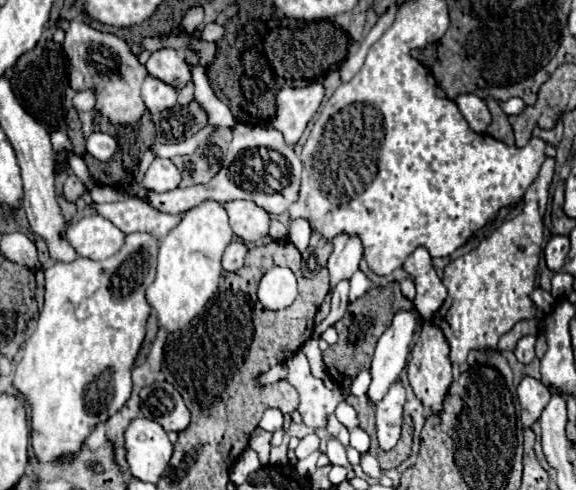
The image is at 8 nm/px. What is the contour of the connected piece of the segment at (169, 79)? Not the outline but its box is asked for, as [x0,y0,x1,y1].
[145,48,191,90]

